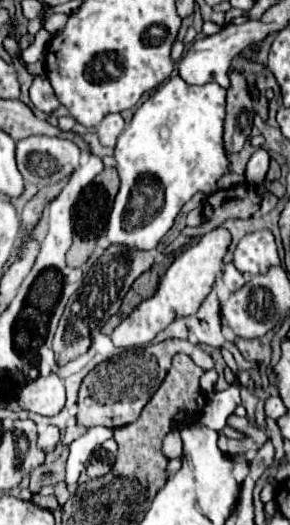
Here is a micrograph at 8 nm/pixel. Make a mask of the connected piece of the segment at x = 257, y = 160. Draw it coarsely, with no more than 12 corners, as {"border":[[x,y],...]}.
{"border":[[258,148],[246,166],[246,182],[262,184],[268,152]]}

